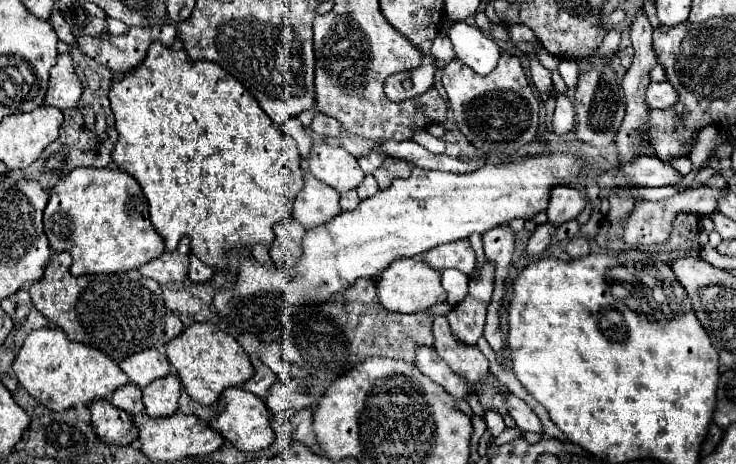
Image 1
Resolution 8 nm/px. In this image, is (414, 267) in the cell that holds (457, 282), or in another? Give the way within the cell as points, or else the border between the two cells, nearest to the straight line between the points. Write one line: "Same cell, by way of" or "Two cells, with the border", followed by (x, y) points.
Two cells, with the border (441, 272), (441, 282), (442, 287), (444, 287), (447, 293), (447, 302)

